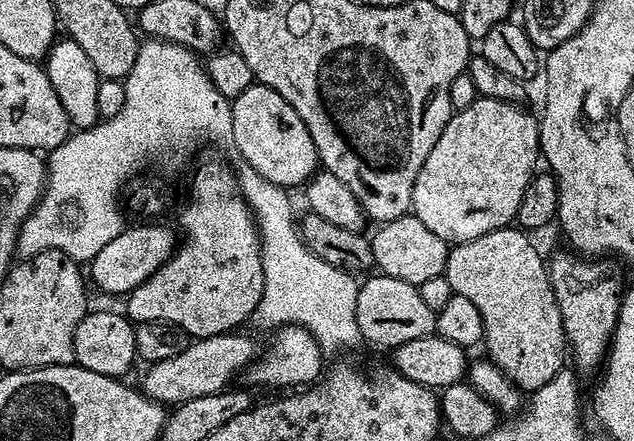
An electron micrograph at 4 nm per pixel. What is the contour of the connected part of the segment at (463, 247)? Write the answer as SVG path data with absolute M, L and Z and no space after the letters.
M515 226L498 228L481 238L473 238L464 244L454 245L447 254L446 278L454 295L469 298L477 310L481 310L483 344L491 363L508 376L524 393L532 394L545 386L558 371L565 368L569 356L565 326L561 322L561 310L557 306L555 291L551 285L548 261L535 249L526 231Z

